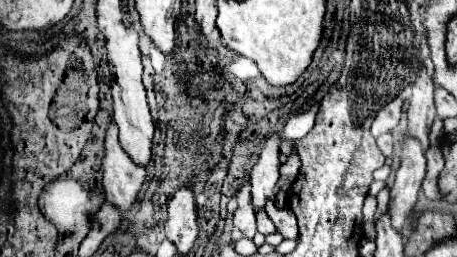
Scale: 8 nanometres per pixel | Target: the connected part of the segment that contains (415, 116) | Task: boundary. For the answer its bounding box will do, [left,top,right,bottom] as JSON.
[407,67,435,149]

